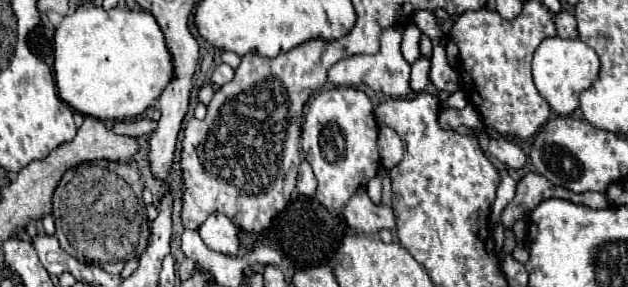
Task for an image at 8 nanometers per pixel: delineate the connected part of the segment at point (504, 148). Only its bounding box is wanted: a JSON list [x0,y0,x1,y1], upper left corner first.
[489,138,525,170]

